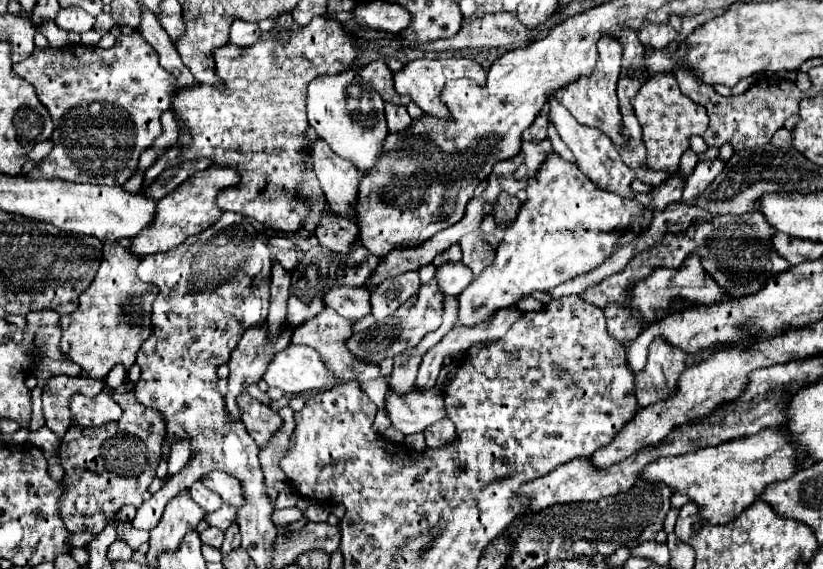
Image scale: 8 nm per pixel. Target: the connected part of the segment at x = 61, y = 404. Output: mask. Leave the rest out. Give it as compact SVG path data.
M51 377L43 389L43 415L45 425L61 439L73 425L73 411L69 399L75 393L95 397L101 393L101 381L95 379L75 379L75 377Z

